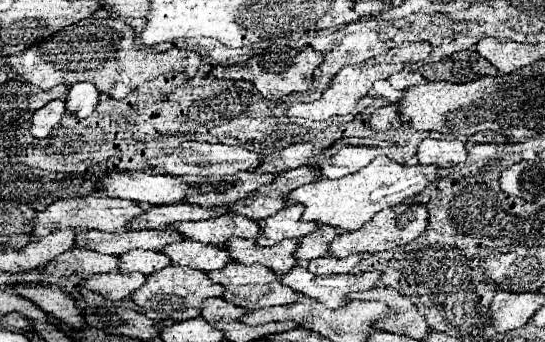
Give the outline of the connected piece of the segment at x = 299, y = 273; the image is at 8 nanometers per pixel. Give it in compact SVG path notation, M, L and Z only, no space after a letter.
M293 266L287 274L279 274L279 280L293 288L295 292L315 298L327 308L339 308L349 302L349 292L363 292L377 286L381 278L379 272L365 272L365 274L337 274L337 276L317 276L311 274L307 268Z

